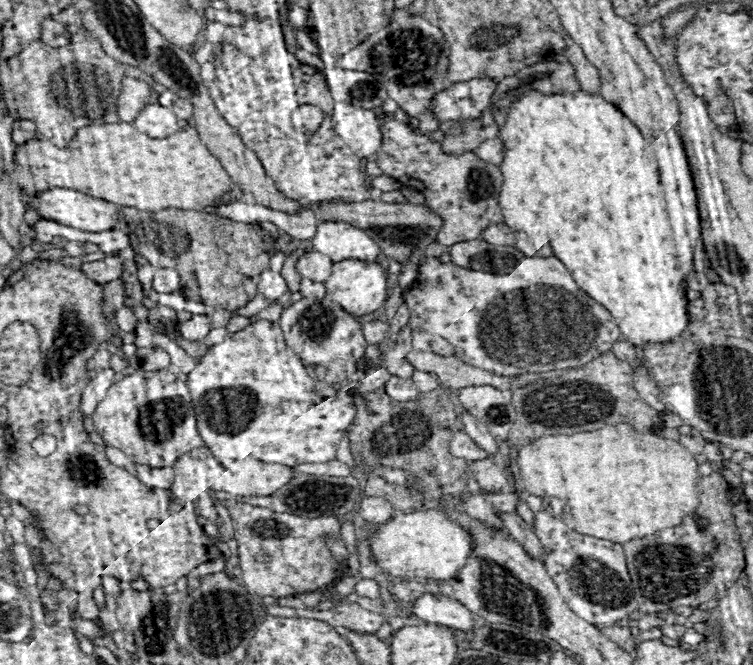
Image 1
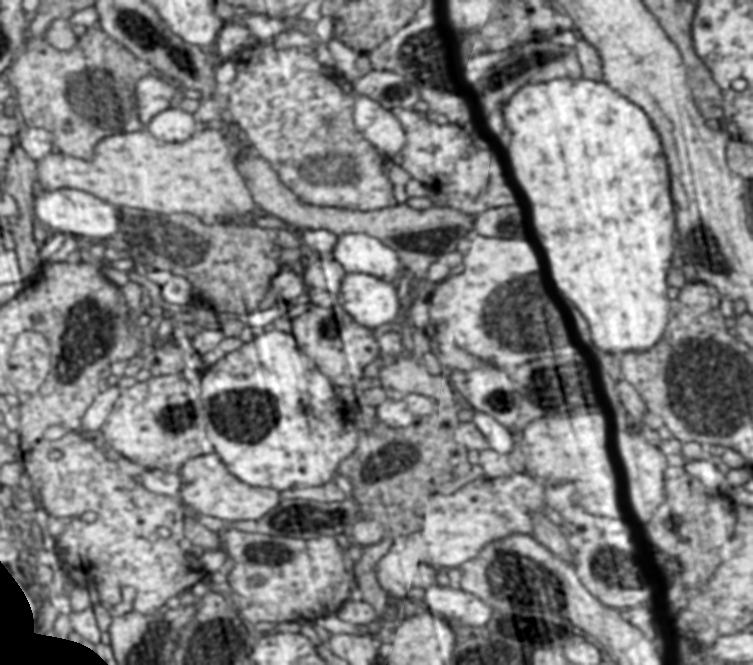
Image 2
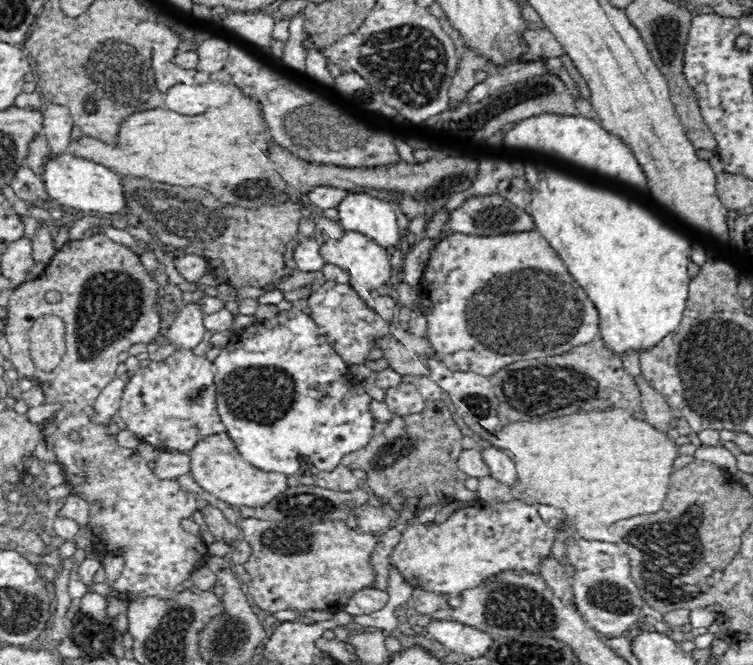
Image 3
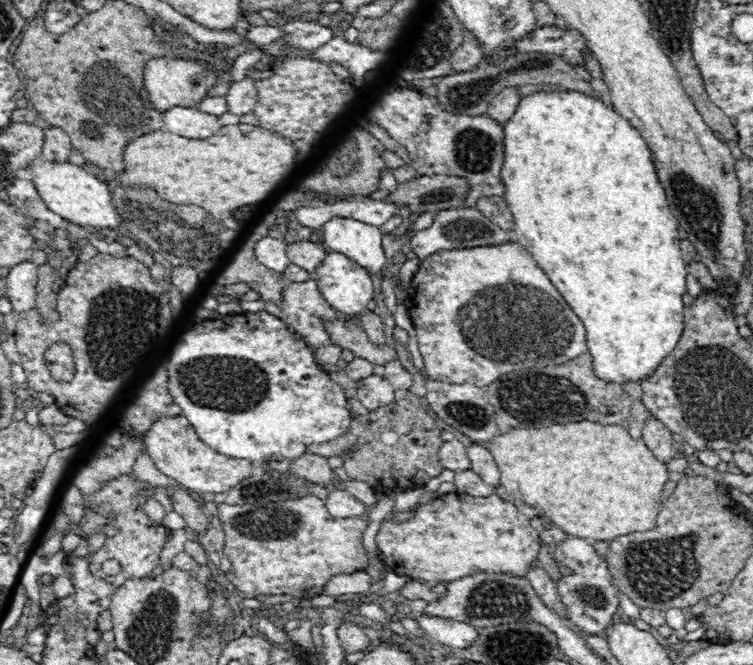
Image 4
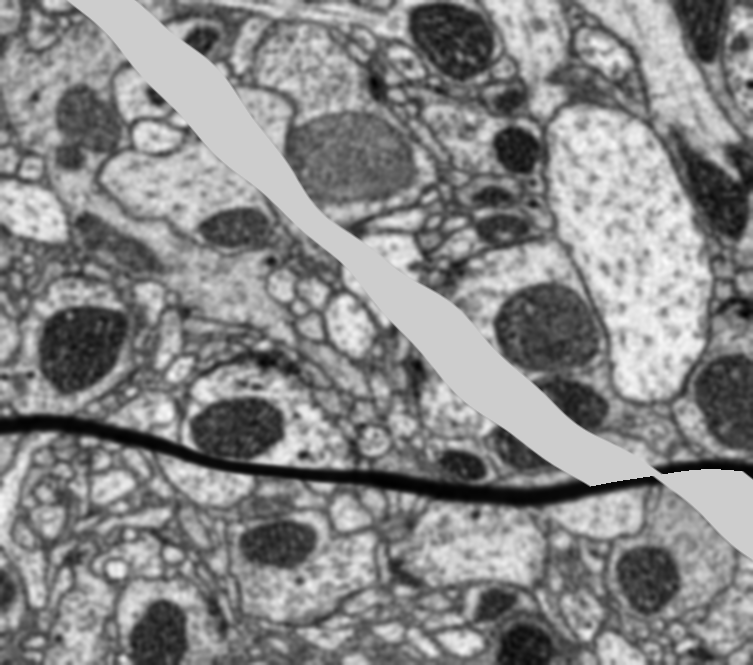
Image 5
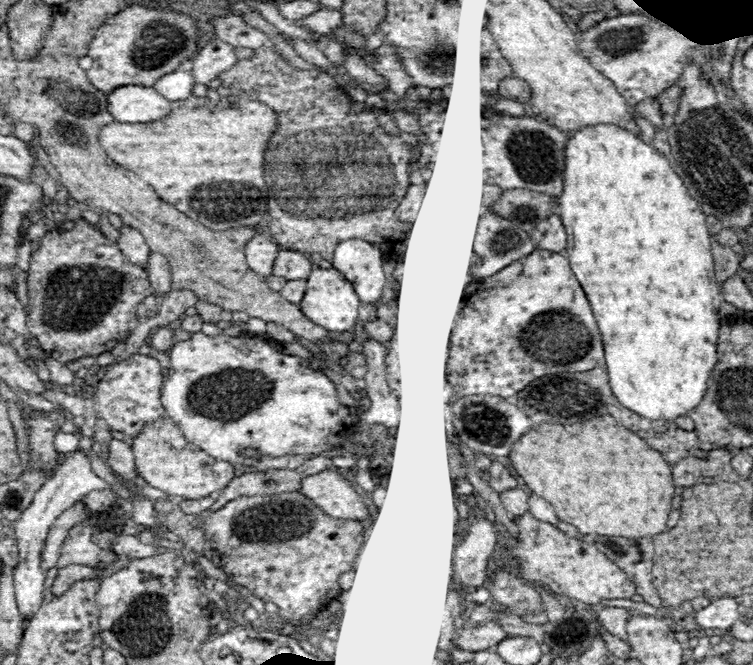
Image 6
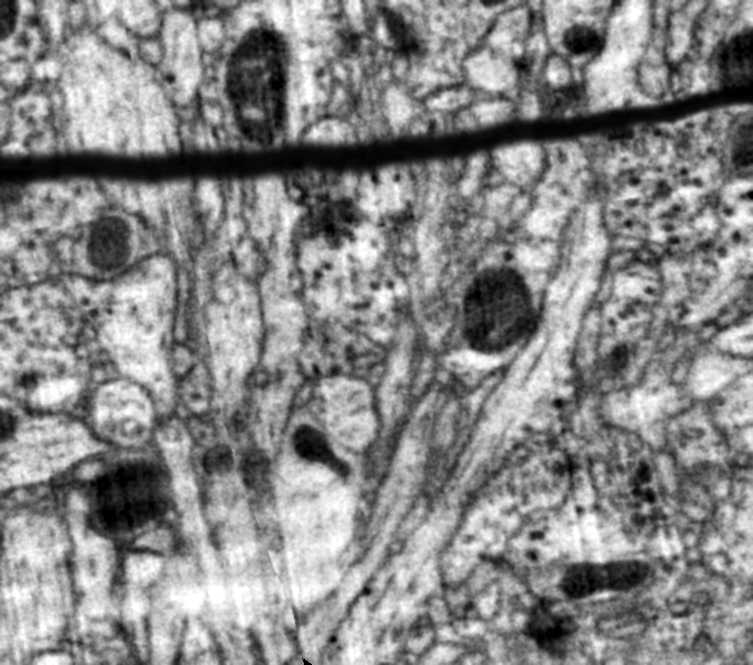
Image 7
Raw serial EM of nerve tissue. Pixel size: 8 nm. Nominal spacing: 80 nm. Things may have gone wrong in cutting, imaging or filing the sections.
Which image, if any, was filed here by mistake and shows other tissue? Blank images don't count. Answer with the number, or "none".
7

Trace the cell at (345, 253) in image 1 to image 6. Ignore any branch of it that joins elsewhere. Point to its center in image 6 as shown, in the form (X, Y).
(362, 264)

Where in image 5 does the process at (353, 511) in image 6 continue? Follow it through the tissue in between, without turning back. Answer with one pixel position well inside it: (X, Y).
(345, 514)

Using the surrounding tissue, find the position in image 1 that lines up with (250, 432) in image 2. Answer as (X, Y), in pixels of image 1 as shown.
(236, 425)

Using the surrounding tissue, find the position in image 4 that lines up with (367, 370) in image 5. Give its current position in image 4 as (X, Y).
(364, 326)

